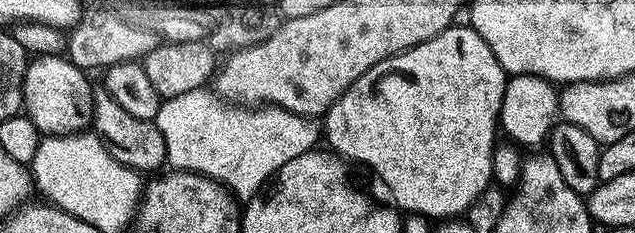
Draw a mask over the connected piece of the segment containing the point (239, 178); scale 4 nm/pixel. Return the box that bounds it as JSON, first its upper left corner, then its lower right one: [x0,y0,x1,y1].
[152,87,320,201]

